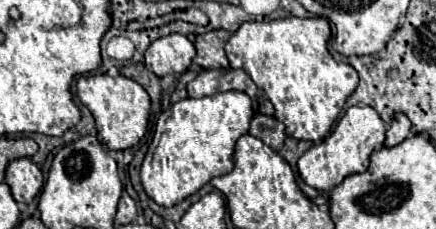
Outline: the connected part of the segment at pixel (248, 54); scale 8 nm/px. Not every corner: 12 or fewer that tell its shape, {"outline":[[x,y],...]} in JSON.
{"outline":[[325,18],[245,22],[225,42],[297,140],[357,88]]}

